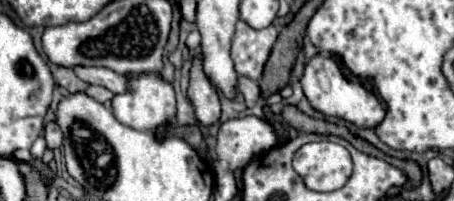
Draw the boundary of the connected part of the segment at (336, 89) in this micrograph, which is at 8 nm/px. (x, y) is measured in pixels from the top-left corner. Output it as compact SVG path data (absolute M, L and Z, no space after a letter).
M320 54L314 56L306 66L304 66L304 74L300 78L300 84L302 84L302 90L304 90L304 96L308 98L310 106L326 116L334 116L334 118L340 118L340 120L346 120L358 128L376 128L384 116L386 116L386 110L382 108L380 100L374 96L374 92L366 90L364 84L358 84L358 82L350 82L340 66L332 60L332 58L322 58Z

